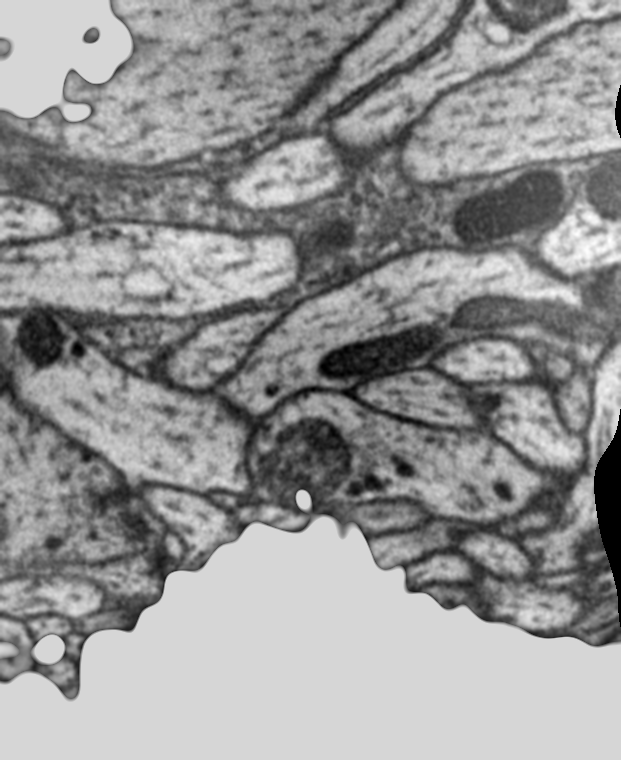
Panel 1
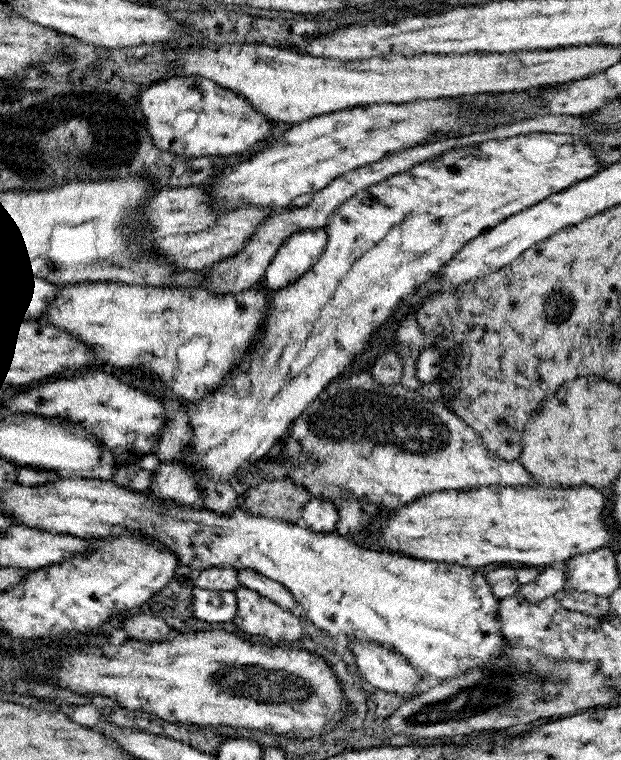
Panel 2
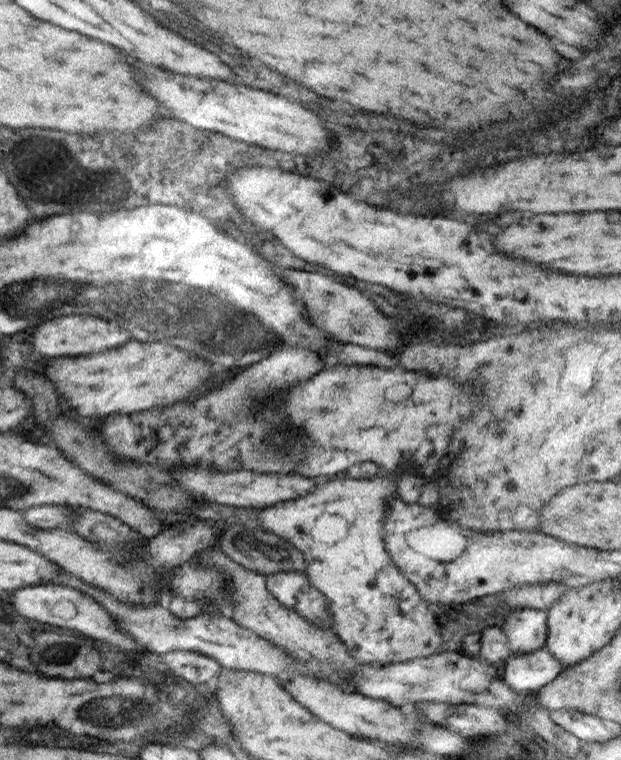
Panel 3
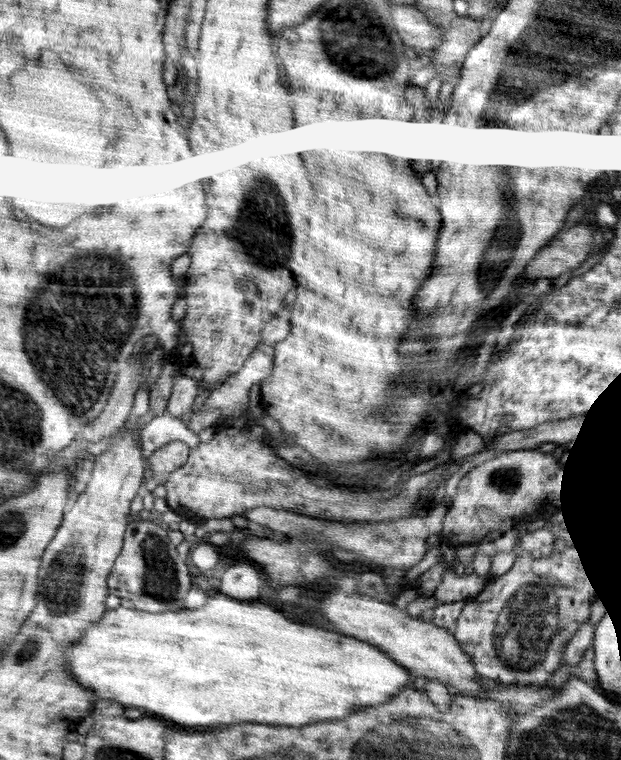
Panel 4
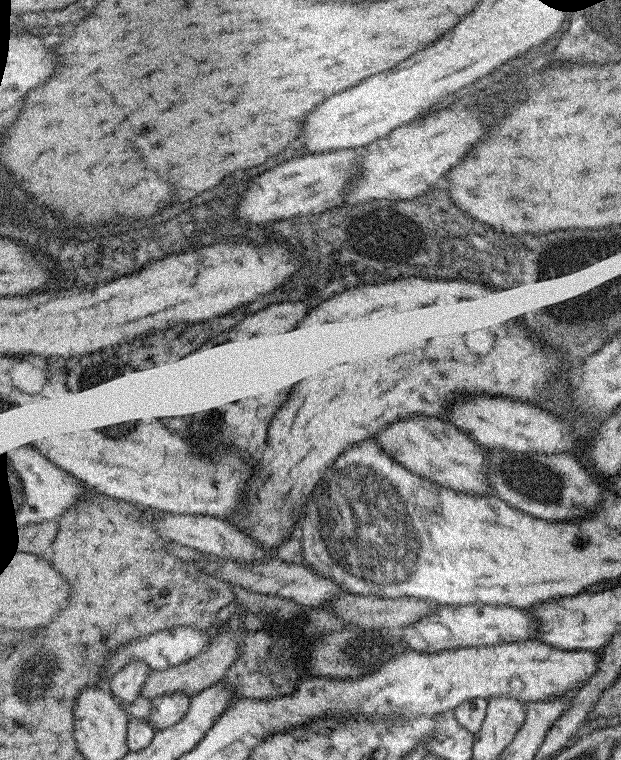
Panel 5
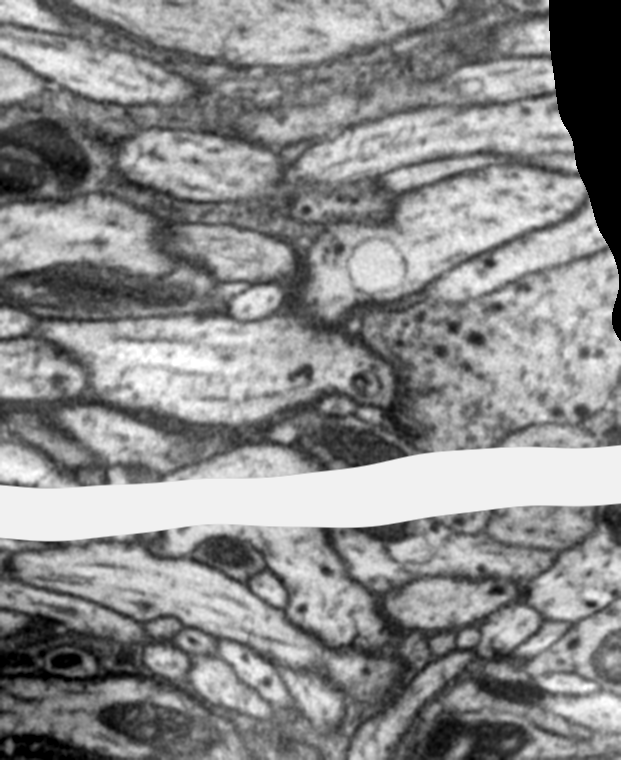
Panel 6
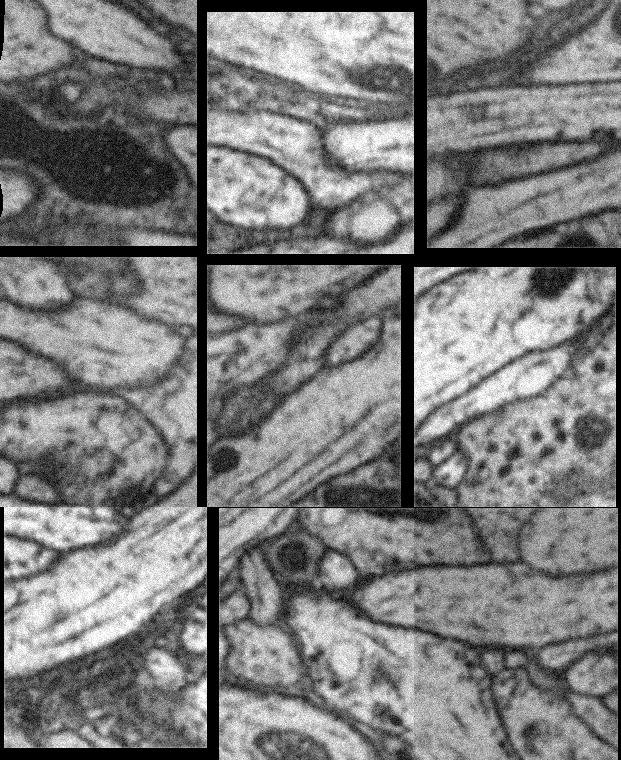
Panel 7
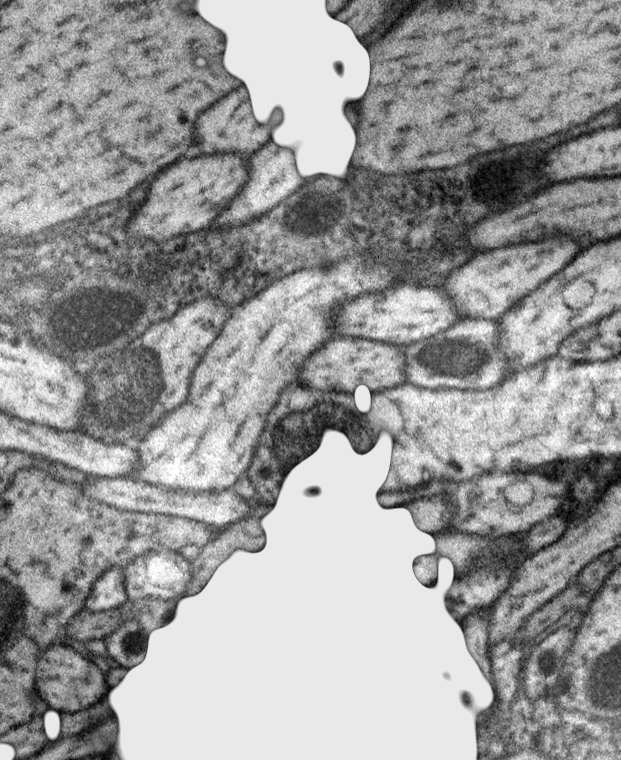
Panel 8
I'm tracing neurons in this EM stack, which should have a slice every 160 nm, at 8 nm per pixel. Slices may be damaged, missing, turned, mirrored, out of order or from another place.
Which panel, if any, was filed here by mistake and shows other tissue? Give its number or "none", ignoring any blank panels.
4

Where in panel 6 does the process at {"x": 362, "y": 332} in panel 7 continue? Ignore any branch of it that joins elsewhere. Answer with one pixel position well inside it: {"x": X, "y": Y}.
{"x": 258, "y": 302}

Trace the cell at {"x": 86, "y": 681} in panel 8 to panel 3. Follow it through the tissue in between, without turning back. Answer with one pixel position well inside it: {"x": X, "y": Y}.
{"x": 585, "y": 618}

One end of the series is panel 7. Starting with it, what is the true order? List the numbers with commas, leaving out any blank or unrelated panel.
7, 2, 6, 3, 1, 5, 8

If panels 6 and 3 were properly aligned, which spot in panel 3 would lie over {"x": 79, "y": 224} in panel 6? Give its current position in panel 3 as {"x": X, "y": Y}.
{"x": 147, "y": 238}

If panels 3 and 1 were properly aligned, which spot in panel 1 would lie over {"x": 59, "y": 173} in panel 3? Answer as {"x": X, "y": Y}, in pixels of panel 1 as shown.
{"x": 526, "y": 199}

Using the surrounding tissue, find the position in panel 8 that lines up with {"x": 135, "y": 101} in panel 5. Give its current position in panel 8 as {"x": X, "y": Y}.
{"x": 69, "y": 92}

